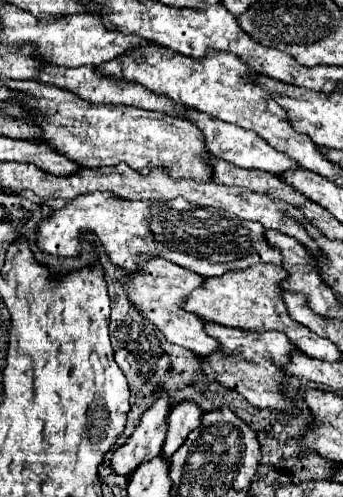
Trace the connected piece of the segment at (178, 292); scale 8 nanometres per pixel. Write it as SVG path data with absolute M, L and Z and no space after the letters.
M150 258L146 262L142 262L142 266L138 266L136 272L126 274L122 288L126 290L126 296L130 300L130 304L136 306L136 310L154 326L158 326L158 330L166 336L168 342L178 344L182 348L192 350L194 354L212 354L214 350L218 350L218 342L214 342L214 338L210 338L204 330L204 320L198 318L196 314L184 312L182 310L182 302L184 298L198 288L204 282L202 276L184 270L180 266L174 266L172 262L166 262L162 258Z

